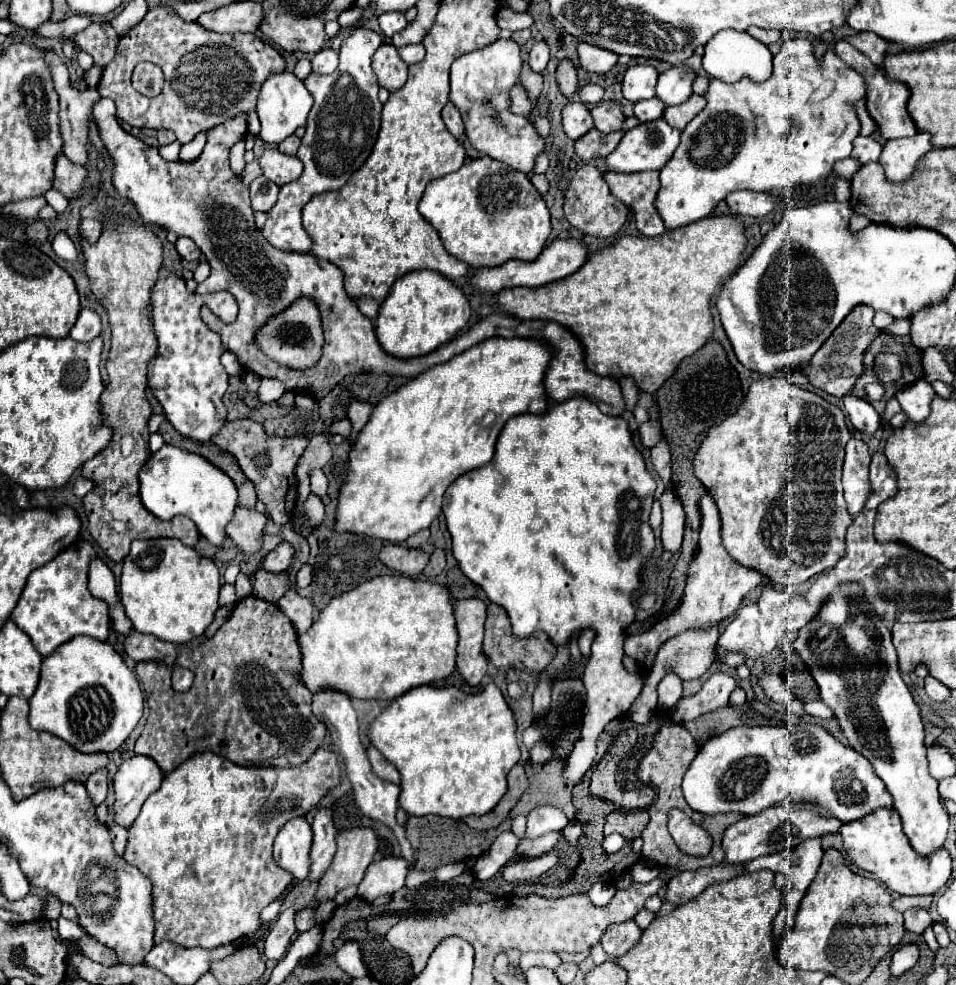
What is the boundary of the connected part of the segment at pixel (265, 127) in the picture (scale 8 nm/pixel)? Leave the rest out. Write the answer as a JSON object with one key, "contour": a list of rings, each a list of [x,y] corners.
{"contour":[[[281,73],[281,75],[271,75],[265,85],[261,87],[259,99],[257,99],[257,115],[261,121],[261,131],[259,137],[267,143],[281,143],[289,135],[295,133],[297,127],[303,127],[307,123],[307,115],[313,107],[313,97],[305,89],[303,81],[295,77],[293,73]]]}

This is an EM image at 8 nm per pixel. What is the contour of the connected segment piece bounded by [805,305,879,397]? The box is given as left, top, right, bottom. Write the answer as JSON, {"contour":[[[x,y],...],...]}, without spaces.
{"contour":[[[857,305],[841,321],[841,327],[837,327],[837,331],[833,331],[833,335],[821,345],[817,355],[813,355],[813,359],[807,363],[807,371],[805,371],[809,377],[809,383],[813,387],[817,387],[829,395],[835,395],[835,397],[845,397],[853,391],[855,381],[863,375],[863,357],[867,353],[867,347],[879,335],[877,327],[873,327],[873,323],[871,323],[873,315],[875,315],[875,311],[871,307]]]}

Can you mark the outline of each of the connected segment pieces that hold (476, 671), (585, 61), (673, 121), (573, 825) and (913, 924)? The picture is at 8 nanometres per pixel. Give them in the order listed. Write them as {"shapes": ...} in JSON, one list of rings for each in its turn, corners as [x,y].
{"shapes":[[[[481,599],[455,601],[459,647],[457,671],[469,685],[479,685],[487,673],[487,659],[483,653],[483,635],[487,619],[487,603]]],[[[579,43],[577,53],[581,59],[581,67],[593,73],[607,73],[617,63],[617,57],[619,57],[613,51],[607,51],[595,45],[587,45],[587,43]]],[[[691,95],[689,101],[685,101],[683,105],[673,105],[673,107],[667,107],[665,109],[665,115],[663,119],[671,125],[671,127],[677,127],[679,131],[683,131],[687,127],[687,123],[705,107],[705,99],[701,95]]],[[[569,821],[567,827],[563,829],[563,837],[569,841],[569,843],[577,843],[579,837],[581,837],[581,825],[577,821]]],[[[923,907],[907,909],[903,915],[905,915],[905,929],[907,929],[907,931],[913,931],[913,933],[923,933],[925,927],[933,923],[929,911],[923,909]]]]}

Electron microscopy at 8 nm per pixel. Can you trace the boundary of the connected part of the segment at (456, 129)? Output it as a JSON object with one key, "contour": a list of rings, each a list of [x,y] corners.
{"contour":[[[447,103],[443,107],[443,123],[445,123],[447,131],[453,137],[461,137],[463,135],[463,121],[461,121],[461,115],[459,115],[459,111],[457,111],[457,107],[453,103]]]}

